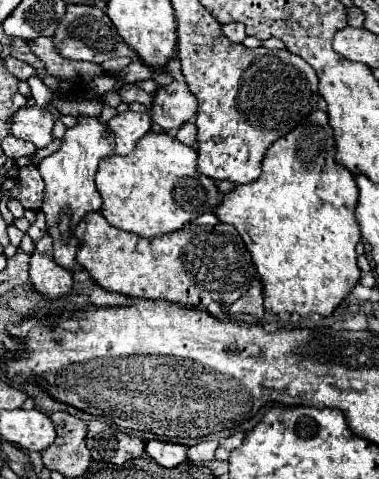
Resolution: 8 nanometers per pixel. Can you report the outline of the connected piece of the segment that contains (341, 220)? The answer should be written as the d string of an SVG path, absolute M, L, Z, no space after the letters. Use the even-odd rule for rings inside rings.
M314 110L304 124L272 142L264 154L262 174L252 184L242 184L224 194L222 202L214 208L220 222L232 224L242 236L256 272L262 282L264 308L278 312L296 312L306 316L318 312L330 316L334 308L350 294L360 280L360 268L356 264L356 244L360 242L360 226L354 210L358 202L358 186L354 176L336 164L334 140L328 116L322 110Z

